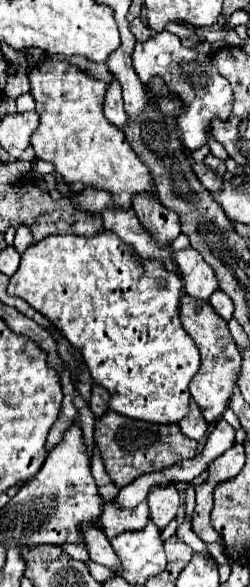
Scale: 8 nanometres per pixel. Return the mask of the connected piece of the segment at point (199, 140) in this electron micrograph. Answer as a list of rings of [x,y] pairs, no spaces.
[[[159,32],[147,42],[137,42],[133,50],[133,68],[143,84],[147,84],[151,76],[161,76],[169,90],[181,96],[181,102],[185,102],[185,114],[181,112],[179,100],[171,98],[159,98],[159,108],[165,114],[177,116],[175,120],[181,128],[181,140],[189,150],[199,150],[205,144],[205,132],[211,118],[227,118],[231,112],[233,92],[229,82],[225,82],[225,78],[221,78],[217,70],[213,70],[207,54],[197,54],[191,48],[183,46],[175,34]]]

